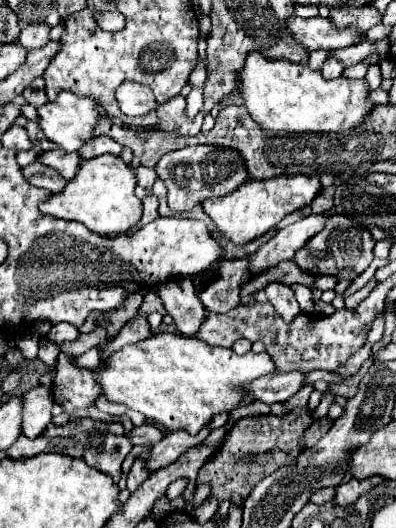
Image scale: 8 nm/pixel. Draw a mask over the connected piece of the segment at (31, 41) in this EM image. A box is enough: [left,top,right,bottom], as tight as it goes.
[20,25,50,49]

